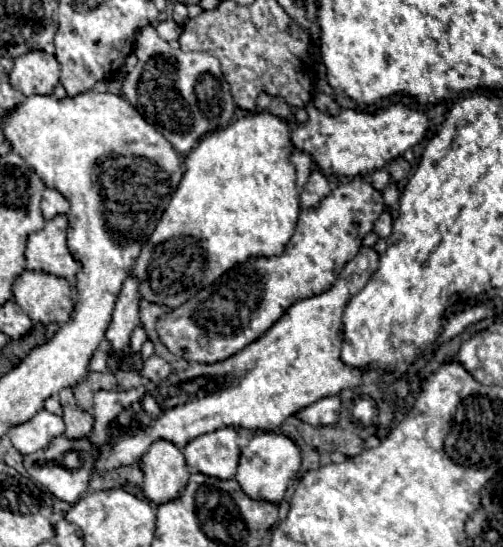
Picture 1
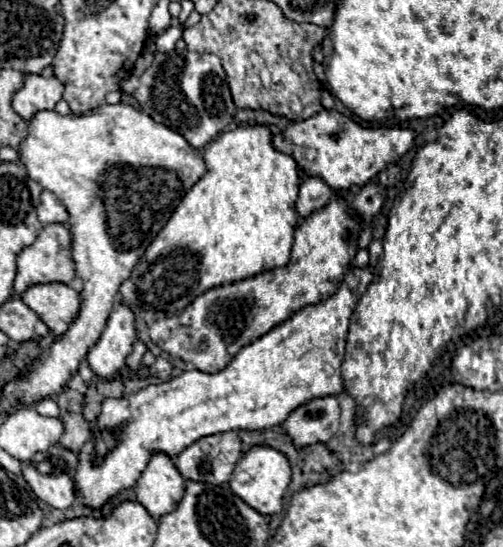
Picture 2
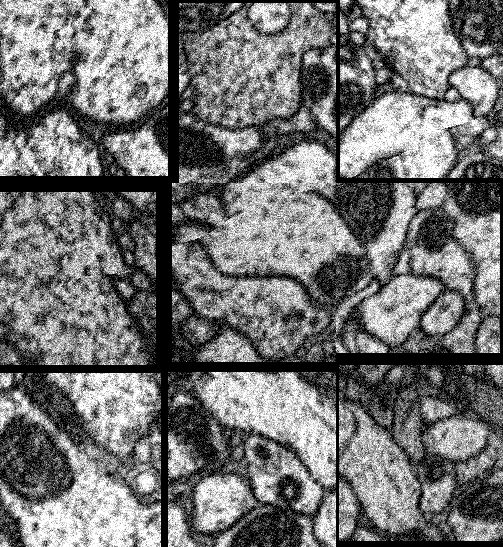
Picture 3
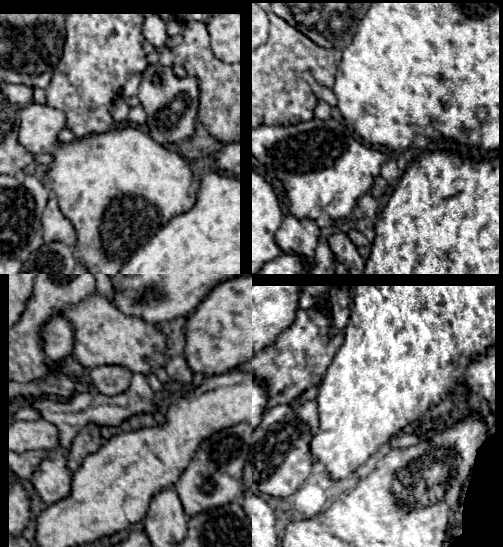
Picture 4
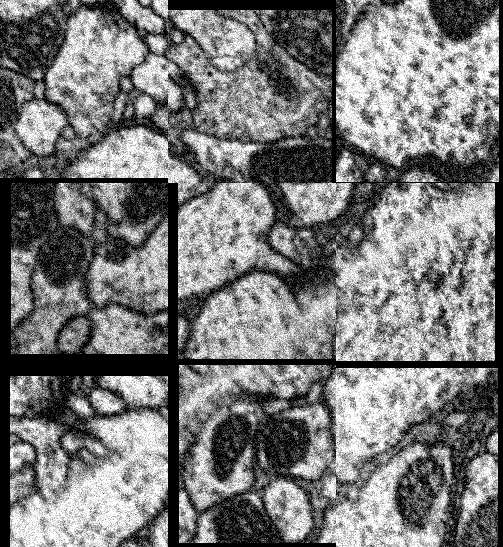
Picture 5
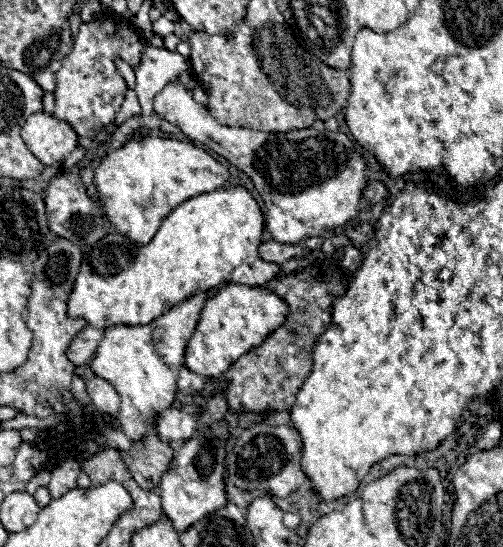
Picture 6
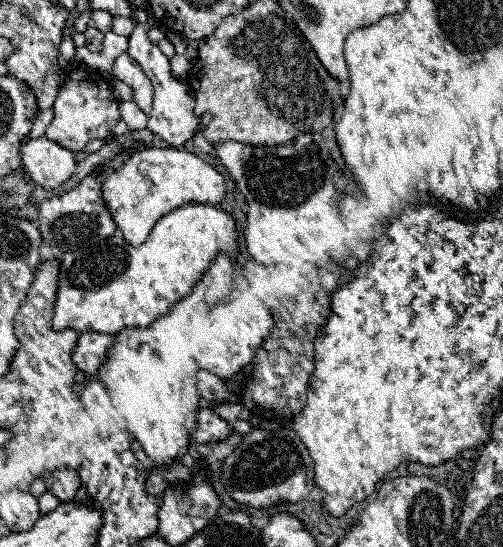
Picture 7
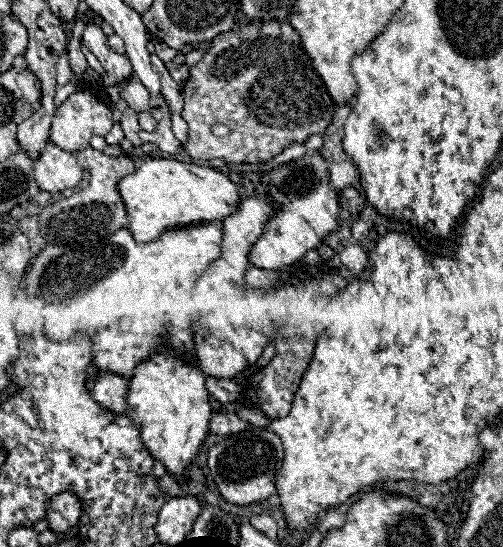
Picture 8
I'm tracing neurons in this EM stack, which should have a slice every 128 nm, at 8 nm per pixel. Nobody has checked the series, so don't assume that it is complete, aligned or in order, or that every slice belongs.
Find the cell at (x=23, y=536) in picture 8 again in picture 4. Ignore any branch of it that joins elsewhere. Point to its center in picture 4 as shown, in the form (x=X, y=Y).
(x=53, y=482)

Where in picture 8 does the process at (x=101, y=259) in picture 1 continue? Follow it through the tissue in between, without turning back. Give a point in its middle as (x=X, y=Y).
(x=166, y=195)

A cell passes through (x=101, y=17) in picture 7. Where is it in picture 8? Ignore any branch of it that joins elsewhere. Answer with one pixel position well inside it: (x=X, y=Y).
(x=79, y=65)

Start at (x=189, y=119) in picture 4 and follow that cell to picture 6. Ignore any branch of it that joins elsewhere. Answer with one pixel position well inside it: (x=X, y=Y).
(x=158, y=67)

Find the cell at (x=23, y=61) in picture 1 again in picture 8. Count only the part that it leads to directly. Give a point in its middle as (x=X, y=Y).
(x=58, y=169)

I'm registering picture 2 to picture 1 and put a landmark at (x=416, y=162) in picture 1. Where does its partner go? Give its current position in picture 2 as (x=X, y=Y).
(x=413, y=162)

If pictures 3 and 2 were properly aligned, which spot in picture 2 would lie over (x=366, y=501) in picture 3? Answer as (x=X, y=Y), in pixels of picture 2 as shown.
(x=125, y=494)

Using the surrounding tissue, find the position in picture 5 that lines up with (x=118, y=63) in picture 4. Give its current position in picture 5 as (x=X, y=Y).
(x=115, y=49)

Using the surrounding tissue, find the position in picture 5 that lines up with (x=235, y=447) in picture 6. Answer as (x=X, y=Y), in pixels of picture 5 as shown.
(x=253, y=437)

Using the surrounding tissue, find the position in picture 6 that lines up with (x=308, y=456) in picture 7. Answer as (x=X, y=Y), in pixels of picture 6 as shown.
(x=290, y=460)

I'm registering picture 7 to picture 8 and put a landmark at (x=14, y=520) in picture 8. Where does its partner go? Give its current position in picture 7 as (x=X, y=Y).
(x=9, y=499)

